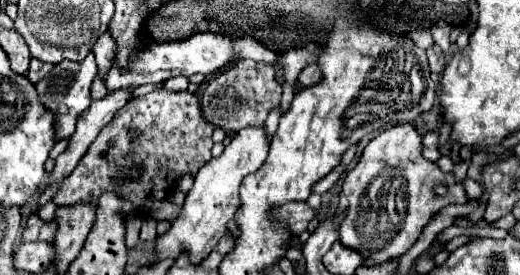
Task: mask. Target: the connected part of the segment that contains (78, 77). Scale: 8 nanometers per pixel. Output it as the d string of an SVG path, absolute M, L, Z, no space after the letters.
M89 52L87 58L83 62L69 62L63 60L61 64L57 64L53 68L53 72L49 76L45 76L43 80L37 82L37 90L39 96L45 104L45 108L53 110L57 114L57 138L69 138L75 132L75 122L79 118L81 112L85 112L91 104L91 84L97 76L97 64L95 64L95 54Z

